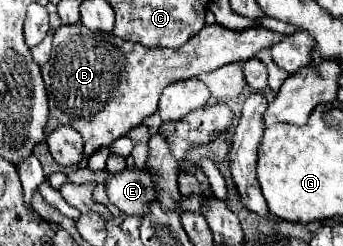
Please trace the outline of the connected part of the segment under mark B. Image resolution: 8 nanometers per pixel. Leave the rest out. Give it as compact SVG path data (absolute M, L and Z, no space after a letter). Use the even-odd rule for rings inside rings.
M213 23L205 25L203 31L193 35L183 47L149 49L119 39L113 33L105 35L81 25L63 25L53 35L53 41L61 43L53 43L51 59L41 67L49 97L49 121L53 127L69 125L85 135L85 155L89 157L99 147L125 137L153 115L157 111L159 93L167 85L215 71L227 63L243 63L255 57L257 51L277 43L281 37L283 35L263 27L231 31Z

